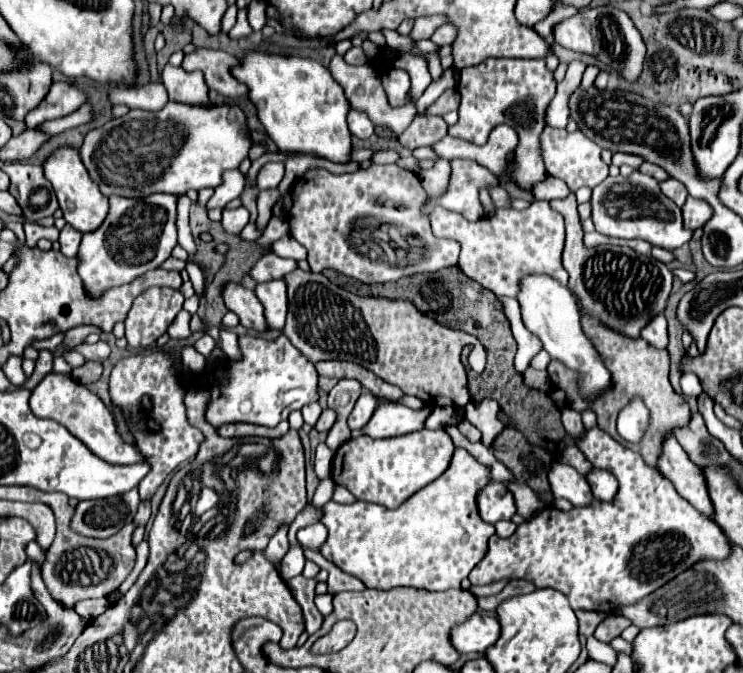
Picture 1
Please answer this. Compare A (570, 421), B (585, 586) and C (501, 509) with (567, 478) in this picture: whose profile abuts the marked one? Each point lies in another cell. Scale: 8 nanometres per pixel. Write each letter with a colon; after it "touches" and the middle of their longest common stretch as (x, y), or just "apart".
A: apart
B: touches (584, 505)
C: apart

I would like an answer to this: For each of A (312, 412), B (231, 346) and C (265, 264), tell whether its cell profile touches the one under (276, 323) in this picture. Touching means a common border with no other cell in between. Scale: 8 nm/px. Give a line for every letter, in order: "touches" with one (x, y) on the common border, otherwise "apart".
A: apart
B: apart
C: touches (270, 280)

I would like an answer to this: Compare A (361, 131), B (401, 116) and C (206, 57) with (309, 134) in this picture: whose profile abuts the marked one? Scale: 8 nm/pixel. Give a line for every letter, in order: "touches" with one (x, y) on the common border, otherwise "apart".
A: touches (347, 123)
B: touches (340, 86)
C: touches (237, 79)

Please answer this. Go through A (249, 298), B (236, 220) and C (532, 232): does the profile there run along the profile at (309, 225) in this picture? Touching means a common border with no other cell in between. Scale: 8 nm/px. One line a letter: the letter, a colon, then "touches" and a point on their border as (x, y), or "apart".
A: apart
B: apart
C: touches (445, 238)

